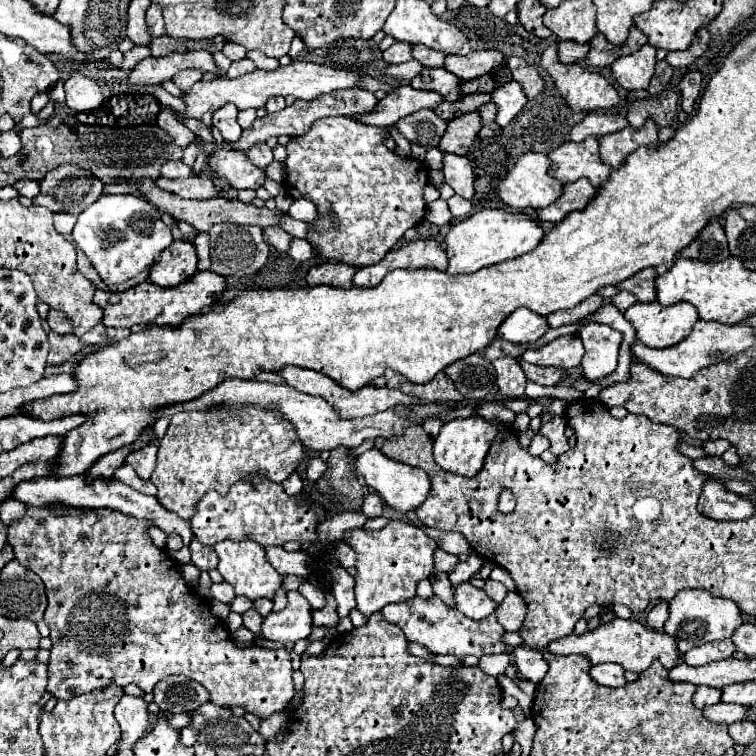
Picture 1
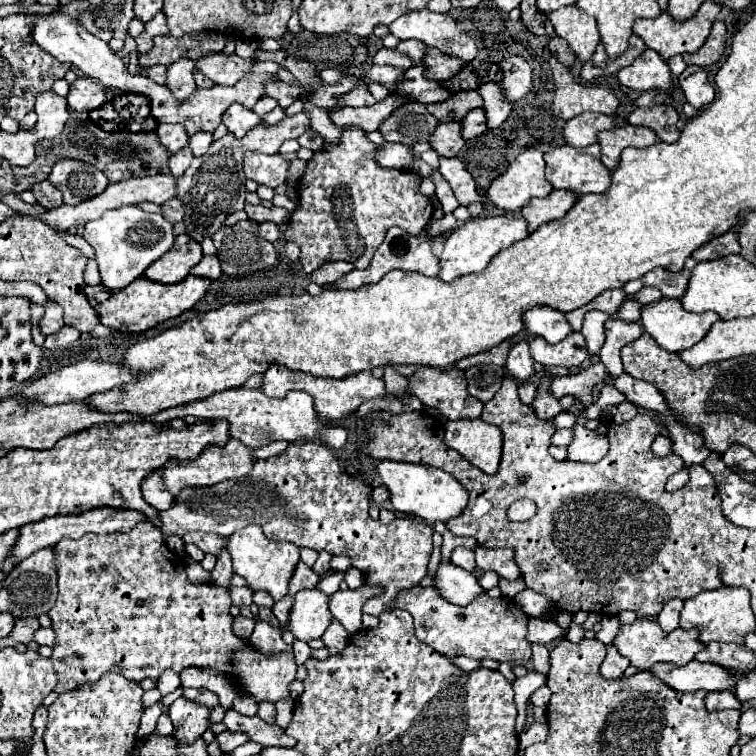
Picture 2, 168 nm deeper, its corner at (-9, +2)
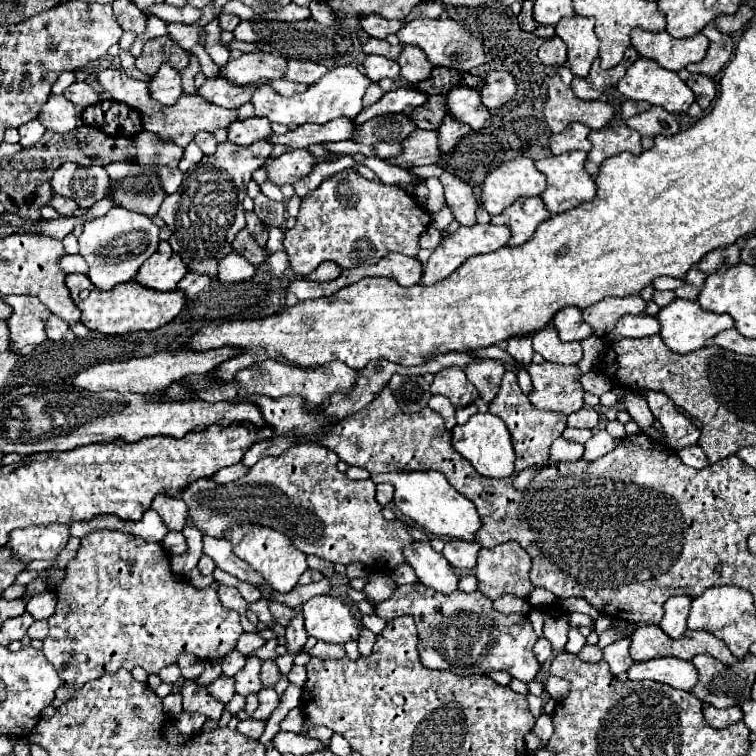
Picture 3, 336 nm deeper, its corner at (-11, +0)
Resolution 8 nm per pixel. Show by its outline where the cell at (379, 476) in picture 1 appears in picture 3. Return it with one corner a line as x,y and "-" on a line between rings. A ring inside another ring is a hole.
412,471
412,473
386,473
386,475
372,475
374,483
392,483
394,485
394,505
414,523
424,527
428,533
434,535
448,535
458,537
464,541
474,541
474,533
480,529
480,517
476,513
476,505
456,491
444,475
438,471

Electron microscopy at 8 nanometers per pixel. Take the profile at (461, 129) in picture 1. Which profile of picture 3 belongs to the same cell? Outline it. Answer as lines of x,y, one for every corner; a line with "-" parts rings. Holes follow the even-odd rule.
416,129
404,143
404,151
398,157
390,157
388,163
400,165
400,167
416,167
416,165
430,165
438,163
442,157
442,151
438,147
438,131
424,131

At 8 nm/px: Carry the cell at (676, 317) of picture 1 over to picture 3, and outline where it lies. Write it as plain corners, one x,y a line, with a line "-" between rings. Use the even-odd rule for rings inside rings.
674,299
670,305
660,309
656,319
660,323
660,337
662,337
664,345
670,351
676,351
676,353
692,353
692,351
704,347
706,341
712,339
716,333
734,327
734,319
732,317
720,315
720,313
702,311
696,301
686,301
686,299

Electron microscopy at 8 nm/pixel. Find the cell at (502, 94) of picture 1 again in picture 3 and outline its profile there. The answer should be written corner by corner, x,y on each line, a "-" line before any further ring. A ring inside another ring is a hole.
456,87
448,93
448,113
454,119
472,125
474,131
482,129
490,119
490,109
480,101
480,93
470,87

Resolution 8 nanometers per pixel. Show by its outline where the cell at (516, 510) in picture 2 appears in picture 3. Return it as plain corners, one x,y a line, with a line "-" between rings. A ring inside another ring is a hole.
516,541
502,543
496,549
480,549
478,565
476,565
476,577
480,581
478,589
490,599
498,599
504,593
510,593
514,597
526,599
530,589
532,589
532,583
528,579
530,565
532,565
532,561
530,561
528,553

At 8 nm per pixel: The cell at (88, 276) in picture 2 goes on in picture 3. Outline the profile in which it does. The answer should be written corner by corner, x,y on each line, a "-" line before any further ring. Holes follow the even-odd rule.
66,255
66,257
62,257
60,259
60,267
66,273
84,273
84,275
88,275
88,263
80,255

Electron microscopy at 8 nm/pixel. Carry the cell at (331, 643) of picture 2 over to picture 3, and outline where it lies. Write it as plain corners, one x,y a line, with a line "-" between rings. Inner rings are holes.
318,641
312,649
308,649
308,655
320,657
320,659
340,659
340,657
346,657
342,645
330,645
330,643
326,645
322,641

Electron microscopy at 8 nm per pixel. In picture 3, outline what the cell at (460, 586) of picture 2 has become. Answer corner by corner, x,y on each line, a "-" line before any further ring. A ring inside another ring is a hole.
416,543
404,549
408,565
414,567
422,585
438,589
440,593
454,593
458,589
460,575
454,573
442,553
436,553
428,543

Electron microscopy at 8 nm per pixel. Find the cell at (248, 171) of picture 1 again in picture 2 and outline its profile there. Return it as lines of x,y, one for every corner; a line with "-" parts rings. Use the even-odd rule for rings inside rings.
248,151
244,155
244,173
248,179
254,179
258,185
278,187
286,181
286,173
290,167
290,159
276,153
276,155
264,155

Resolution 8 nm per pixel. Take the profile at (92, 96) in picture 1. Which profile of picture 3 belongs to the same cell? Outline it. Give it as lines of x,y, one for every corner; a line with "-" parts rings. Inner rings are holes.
72,83
66,91
64,91
64,97
68,101
72,101
76,107
90,107
90,105
96,105
100,99
98,99
98,93
88,85
88,83

